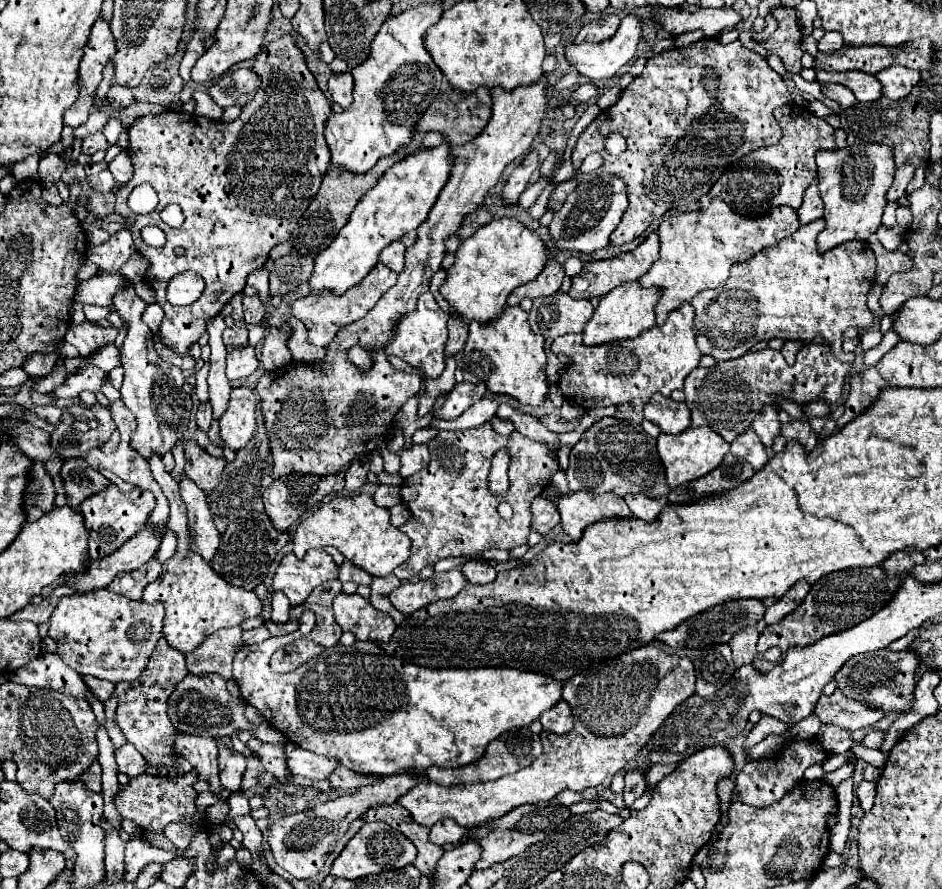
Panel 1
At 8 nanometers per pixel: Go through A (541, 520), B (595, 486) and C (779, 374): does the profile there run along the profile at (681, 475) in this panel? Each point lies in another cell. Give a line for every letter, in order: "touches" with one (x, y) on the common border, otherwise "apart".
A: apart
B: touches (662, 465)
C: touches (714, 431)

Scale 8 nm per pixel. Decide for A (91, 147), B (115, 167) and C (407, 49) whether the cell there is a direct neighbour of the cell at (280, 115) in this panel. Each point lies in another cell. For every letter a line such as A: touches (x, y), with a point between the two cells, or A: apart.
A: apart
B: touches (132, 174)
C: touches (326, 140)

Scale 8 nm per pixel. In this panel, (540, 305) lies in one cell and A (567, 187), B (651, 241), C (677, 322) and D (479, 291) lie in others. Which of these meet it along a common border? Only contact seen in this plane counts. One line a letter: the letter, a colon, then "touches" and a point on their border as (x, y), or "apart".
A: apart
B: touches (577, 298)
C: touches (567, 333)
D: apart

